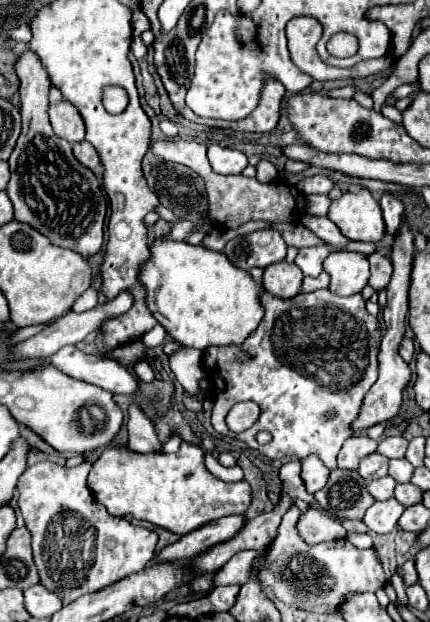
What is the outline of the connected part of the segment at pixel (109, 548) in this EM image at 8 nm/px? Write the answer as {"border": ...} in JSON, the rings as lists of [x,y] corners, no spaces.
{"border":[[[88,460],[76,468],[38,462],[20,476],[16,486],[20,494],[18,508],[32,534],[32,554],[40,584],[50,592],[60,592],[62,604],[70,604],[88,592],[102,590],[108,582],[146,568],[156,554],[158,536],[152,530],[134,526],[126,518],[110,516],[96,502],[86,488],[90,466]]]}

